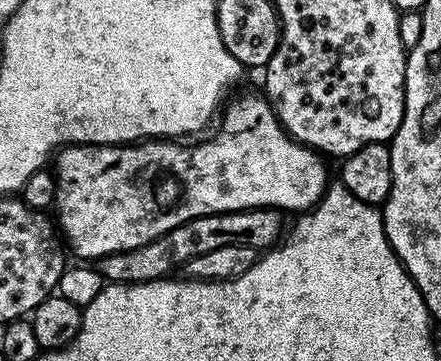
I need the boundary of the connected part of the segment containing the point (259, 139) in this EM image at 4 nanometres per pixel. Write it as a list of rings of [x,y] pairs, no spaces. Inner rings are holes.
[[[262,93],[233,98],[222,107],[219,131],[208,142],[199,142],[196,146],[182,146],[184,143],[179,140],[144,140],[117,146],[72,144],[62,147],[54,159],[55,166],[53,162],[53,210],[59,213],[57,226],[70,253],[72,250],[79,260],[98,260],[117,252],[141,248],[173,228],[206,214],[258,206],[280,212],[307,212],[320,205],[323,193],[329,189],[327,166],[323,163],[326,161],[283,129],[271,103]]]

